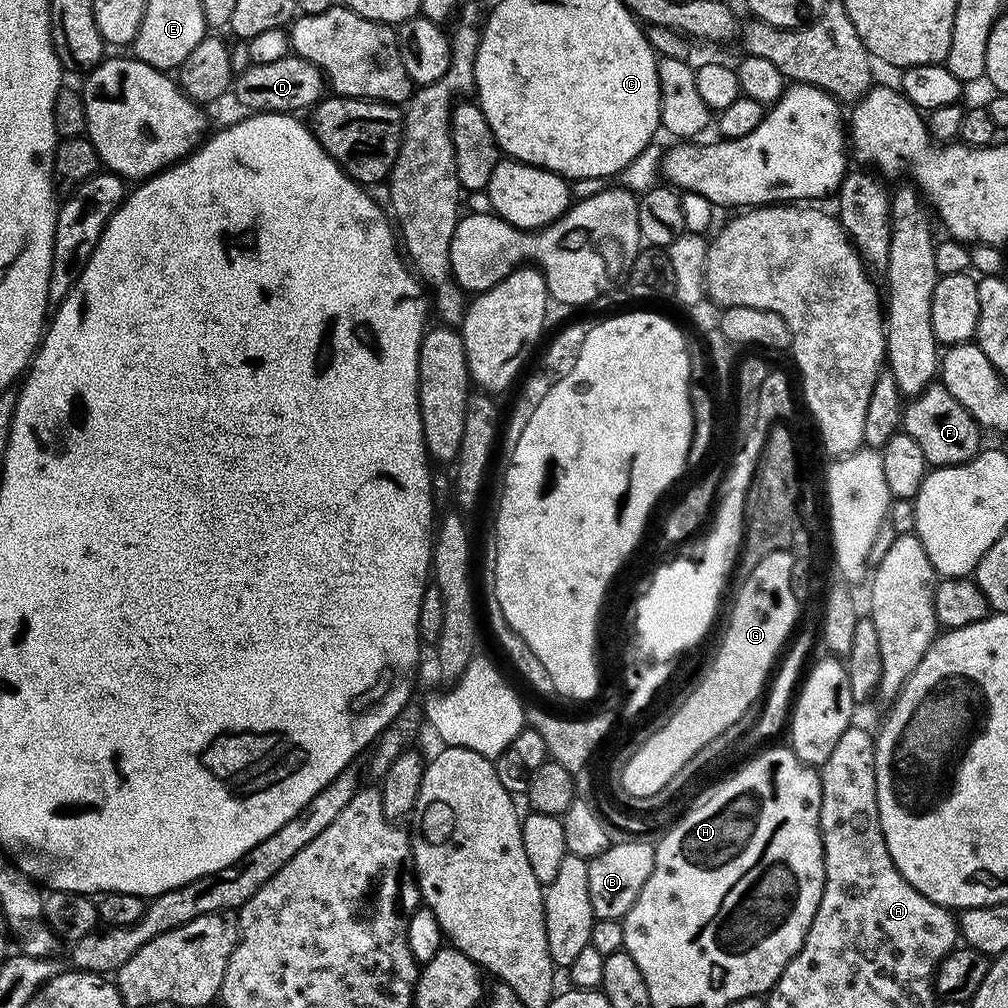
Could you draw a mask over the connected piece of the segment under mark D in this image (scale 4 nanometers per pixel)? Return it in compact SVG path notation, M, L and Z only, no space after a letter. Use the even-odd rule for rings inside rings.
M289 54L278 58L274 62L266 62L265 64L251 63L244 72L235 73L234 79L231 81L230 92L231 95L236 95L236 100L242 107L248 108L244 110L296 114L301 111L299 108L311 109L325 95L326 77L319 68L316 68L310 62L306 62L298 55Z

